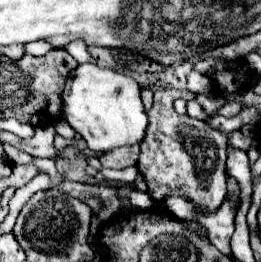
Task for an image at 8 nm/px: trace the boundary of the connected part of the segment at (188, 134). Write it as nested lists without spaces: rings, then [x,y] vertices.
[[[158,87],[154,91],[154,105],[148,111],[150,125],[146,137],[140,143],[140,157],[136,161],[138,171],[144,175],[148,185],[148,195],[154,201],[164,201],[166,197],[184,197],[204,209],[204,213],[214,213],[220,209],[226,197],[226,137],[196,121],[188,115],[178,115],[174,111],[176,99],[194,99],[192,91],[178,91],[170,87]]]

